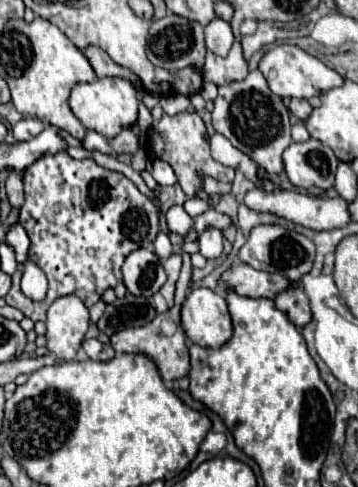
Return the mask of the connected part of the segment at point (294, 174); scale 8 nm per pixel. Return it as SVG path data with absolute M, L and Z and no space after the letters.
M316 139L304 143L292 143L282 153L284 173L288 181L298 189L322 187L330 189L336 173L338 159L330 147Z

